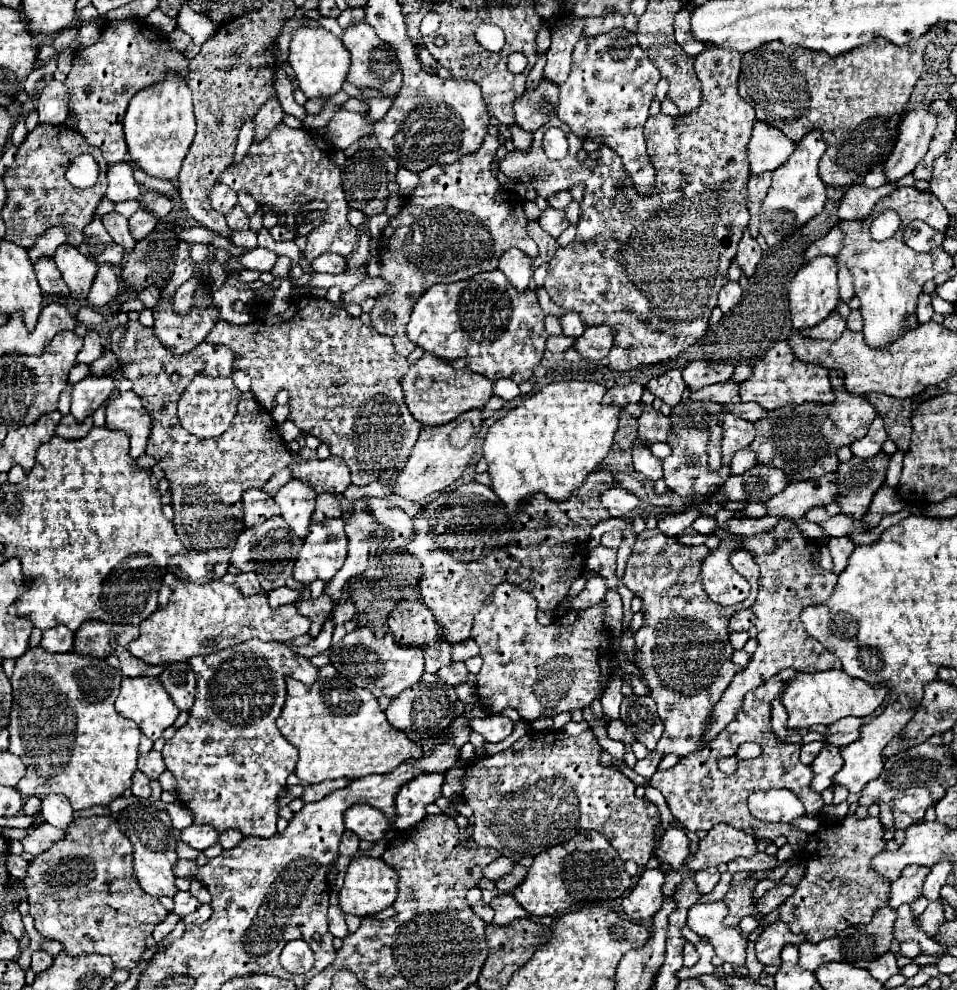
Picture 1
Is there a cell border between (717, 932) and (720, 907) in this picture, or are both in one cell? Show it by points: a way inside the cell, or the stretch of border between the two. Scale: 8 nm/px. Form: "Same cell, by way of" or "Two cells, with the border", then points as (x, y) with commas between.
Same cell, by way of (716, 920)

